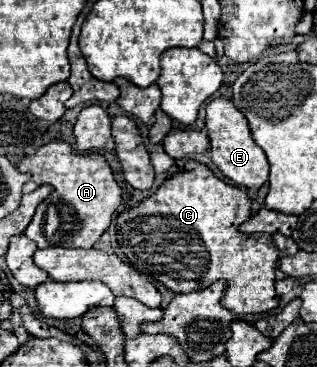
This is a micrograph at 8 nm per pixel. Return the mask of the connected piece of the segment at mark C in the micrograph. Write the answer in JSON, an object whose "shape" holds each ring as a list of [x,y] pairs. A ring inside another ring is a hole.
{"shape":[[[188,160],[188,164],[166,178],[160,188],[140,202],[136,208],[130,208],[116,218],[116,236],[120,250],[128,262],[144,276],[164,284],[176,294],[186,294],[192,290],[202,290],[216,280],[226,280],[224,306],[236,314],[262,314],[278,306],[278,294],[274,292],[274,270],[276,260],[280,258],[278,248],[272,242],[272,236],[264,234],[242,234],[238,226],[250,216],[252,200],[240,186],[232,186],[204,164]]]}

